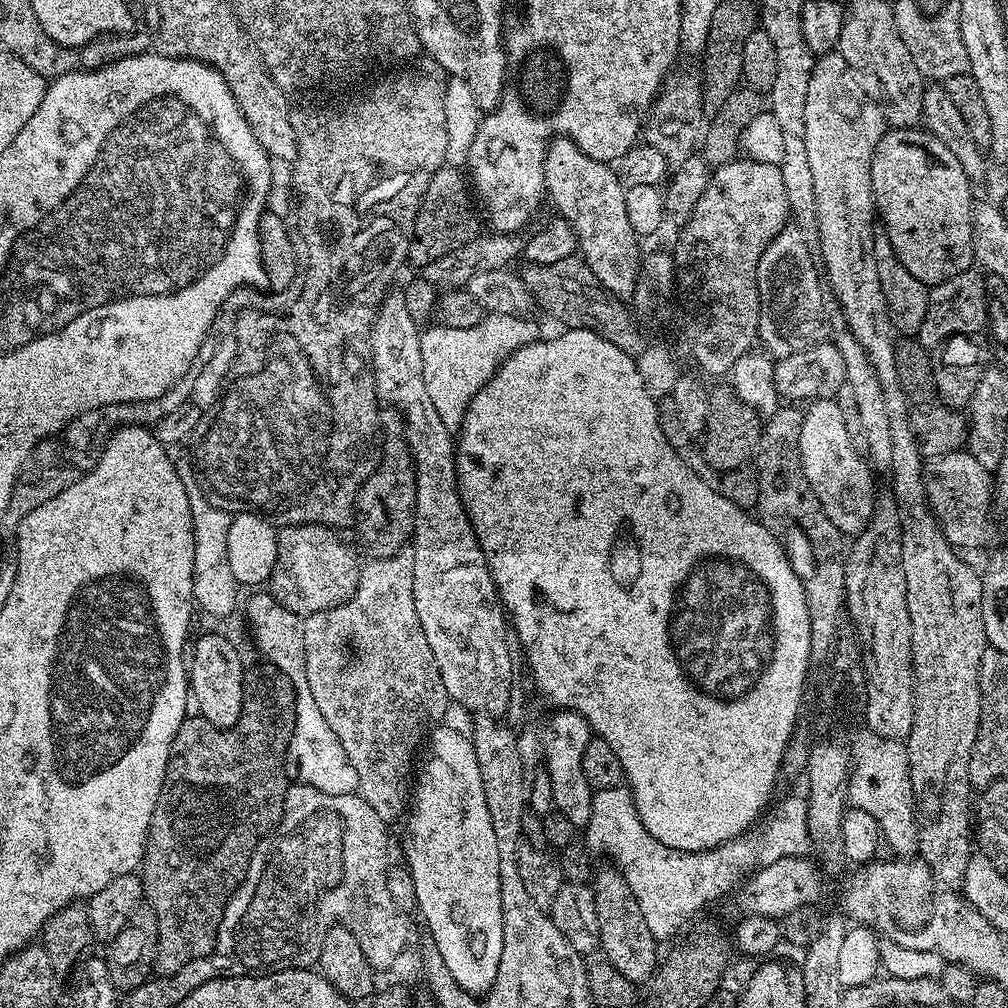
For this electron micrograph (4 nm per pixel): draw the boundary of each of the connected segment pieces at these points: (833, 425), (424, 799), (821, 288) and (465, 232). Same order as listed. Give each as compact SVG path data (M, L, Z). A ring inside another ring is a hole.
M817 398L803 409L802 434L800 435L800 461L802 470L814 490L820 495L823 504L856 504L854 508L854 526L876 508L876 484L872 481L873 469L861 449L850 442L850 434L846 434L846 421L842 418L842 410L838 410L835 399Z
M460 730L456 734L438 734L430 740L430 754L424 757L422 775L420 776L420 797L414 801L408 820L408 837L402 840L402 856L408 860L408 872L412 875L412 892L416 895L416 904L420 907L420 916L424 919L427 931L438 946L438 954L442 954L442 962L446 962L446 970L450 970L450 978L462 986L462 990L473 994L487 993L494 982L494 974L498 974L498 962L502 960L502 894L498 882L498 838L494 838L494 826L490 822L490 810L486 810L486 794L482 794L482 774L478 770L478 758L474 754L471 735Z
M799 226L779 229L766 250L760 252L758 266L754 270L754 283L760 299L758 340L776 358L806 350L825 339L826 288L822 283L822 272L814 259L813 249L812 252L808 249L808 240L804 234L805 229Z
M445 166L439 168L432 176L430 186L416 212L412 237L408 239L407 263L409 265L423 266L434 262L436 258L441 258L442 254L447 254L450 250L462 246L463 243L470 242L472 237L477 235L476 216L468 205L470 192L466 187L465 177L463 180L460 175L462 175L461 169ZM464 184L466 189L464 189Z

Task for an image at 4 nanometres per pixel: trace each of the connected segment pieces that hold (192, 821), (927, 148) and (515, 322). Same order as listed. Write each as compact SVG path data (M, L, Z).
M265 663L263 667L249 667L244 673L242 714L238 714L238 722L234 722L234 726L215 728L213 724L202 719L199 714L192 714L182 722L182 726L178 726L178 734L174 734L174 742L170 746L162 790L158 794L158 802L154 806L154 814L150 818L142 861L144 899L156 919L156 957L152 963L152 971L155 975L169 976L178 970L182 970L182 966L186 966L186 962L194 962L198 958L209 956L212 953L216 945L218 926L224 917L228 900L244 880L248 863L252 857L252 851L258 846L260 840L263 840L269 832L273 832L276 829L276 823L280 821L284 813L284 803L286 802L286 794L290 783L290 777L286 771L288 744L292 741L292 731L296 725L296 690L292 686L292 677L287 676L282 670L278 670L270 663Z
M923 127L892 128L872 155L872 198L894 254L926 286L935 286L973 267L973 181L942 142Z
M493 312L487 313L476 326L425 327L420 334L422 382L430 398L430 406L438 410L438 418L442 418L448 429L459 429L474 394L478 394L478 390L482 390L482 386L500 369L500 363L514 350L533 344L541 336L539 326L532 318Z

